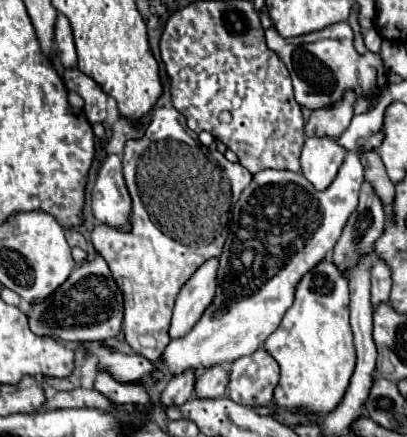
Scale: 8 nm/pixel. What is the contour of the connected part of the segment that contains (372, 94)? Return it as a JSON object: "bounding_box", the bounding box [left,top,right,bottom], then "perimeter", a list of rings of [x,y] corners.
{"bounding_box":[266,22,388,110],"perimeter":[[[346,22],[328,26],[324,34],[304,36],[304,38],[282,38],[278,36],[274,28],[266,30],[268,48],[278,54],[278,58],[284,62],[284,66],[290,72],[296,102],[308,110],[328,108],[340,102],[348,90],[356,92],[358,98],[362,96],[370,98],[370,108],[378,104],[378,96],[382,88],[388,84],[386,78],[380,80],[380,70],[386,70],[386,66],[380,54],[374,54],[368,50],[364,54],[358,54],[352,40],[354,40],[354,34]]]}

